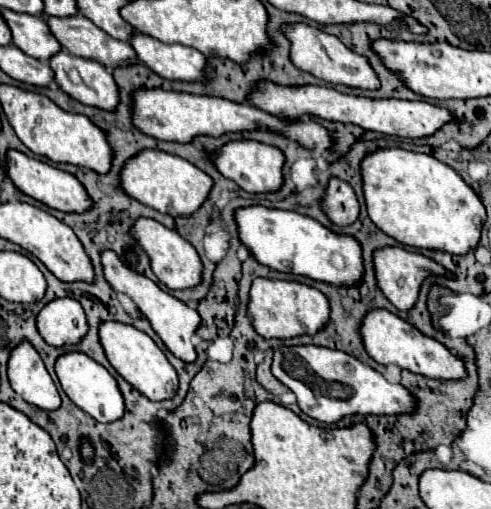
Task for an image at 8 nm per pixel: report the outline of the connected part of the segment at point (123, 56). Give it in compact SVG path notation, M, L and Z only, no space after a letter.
M71 16L71 18L47 18L47 24L53 32L53 36L61 42L61 46L73 54L73 56L81 56L81 58L89 58L95 60L107 68L121 68L121 66L131 66L131 64L139 64L139 58L133 50L133 46L129 42L121 42L111 38L107 32L103 32L101 28L97 28L91 20L87 20L85 16Z

